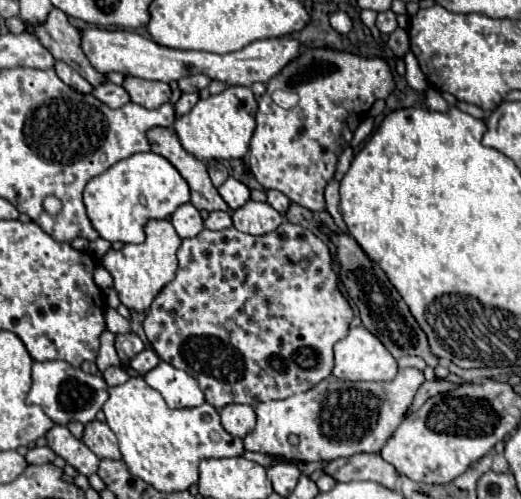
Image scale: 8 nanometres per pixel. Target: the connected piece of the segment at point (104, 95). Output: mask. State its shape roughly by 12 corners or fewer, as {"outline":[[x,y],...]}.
{"outline":[[99,85],[93,91],[99,101],[117,109],[131,101],[121,85]]}

